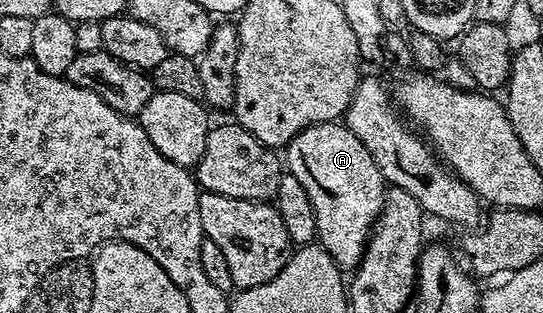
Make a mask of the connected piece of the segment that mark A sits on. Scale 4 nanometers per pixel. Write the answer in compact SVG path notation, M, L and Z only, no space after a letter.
M346 123L314 124L301 130L285 149L285 168L305 186L309 202L313 202L313 214L317 218L317 243L331 255L340 270L353 270L361 262L367 250L367 238L383 205L385 181L373 154L365 150L361 138L347 128Z

